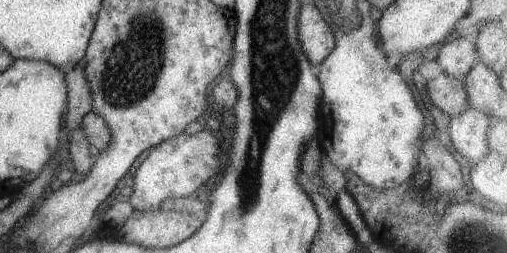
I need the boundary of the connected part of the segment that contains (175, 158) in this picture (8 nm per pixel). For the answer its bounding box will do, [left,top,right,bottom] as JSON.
[128,129,218,212]

